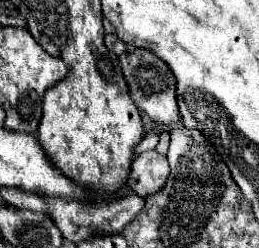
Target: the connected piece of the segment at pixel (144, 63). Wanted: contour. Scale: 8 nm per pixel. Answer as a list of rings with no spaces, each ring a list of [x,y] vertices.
[[[134,49],[132,53],[120,55],[122,71],[126,73],[126,83],[130,87],[130,95],[140,111],[144,111],[156,123],[176,123],[180,121],[178,105],[176,105],[176,79],[170,73],[168,65],[158,59],[154,53],[144,49]]]

